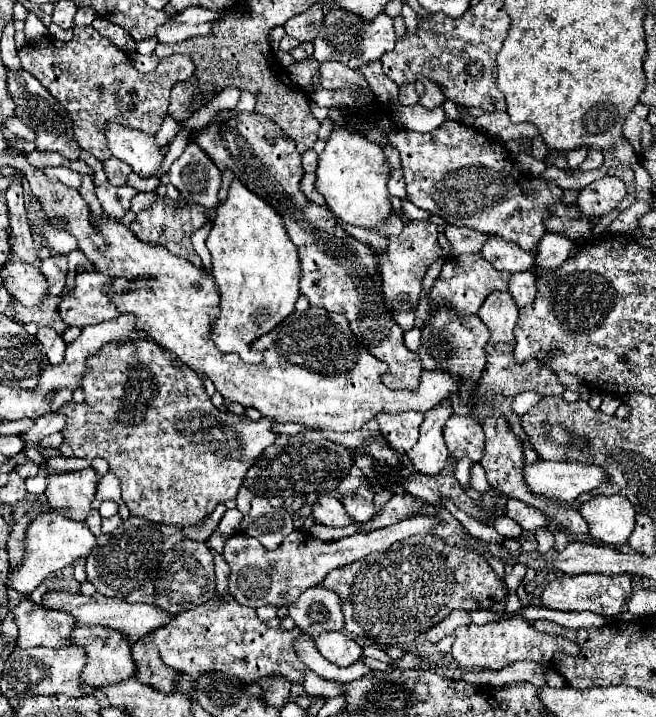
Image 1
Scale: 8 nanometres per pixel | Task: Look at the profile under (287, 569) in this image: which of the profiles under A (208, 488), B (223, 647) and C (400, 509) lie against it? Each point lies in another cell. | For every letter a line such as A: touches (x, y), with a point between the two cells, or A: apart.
A: apart
B: touches (239, 602)
C: touches (387, 526)

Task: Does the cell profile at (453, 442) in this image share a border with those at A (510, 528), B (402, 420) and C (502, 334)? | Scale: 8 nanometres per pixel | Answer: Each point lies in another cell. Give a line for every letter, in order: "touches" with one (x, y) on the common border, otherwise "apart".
A: apart
B: apart
C: apart

